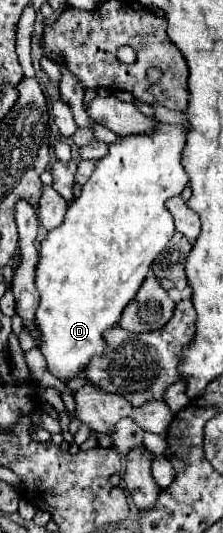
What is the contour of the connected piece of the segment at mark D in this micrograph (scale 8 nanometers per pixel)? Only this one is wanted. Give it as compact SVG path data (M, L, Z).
M155 119L153 133L125 135L119 137L119 141L109 143L109 153L97 161L97 167L91 179L83 185L81 195L69 203L63 223L49 231L43 239L35 271L35 283L41 295L35 323L41 331L39 349L55 377L75 377L91 357L105 351L103 331L117 325L123 309L145 281L153 259L173 237L175 225L165 209L165 201L173 195L181 195L189 183L189 177L181 165L181 149L185 145L187 133L187 123L177 125Z

